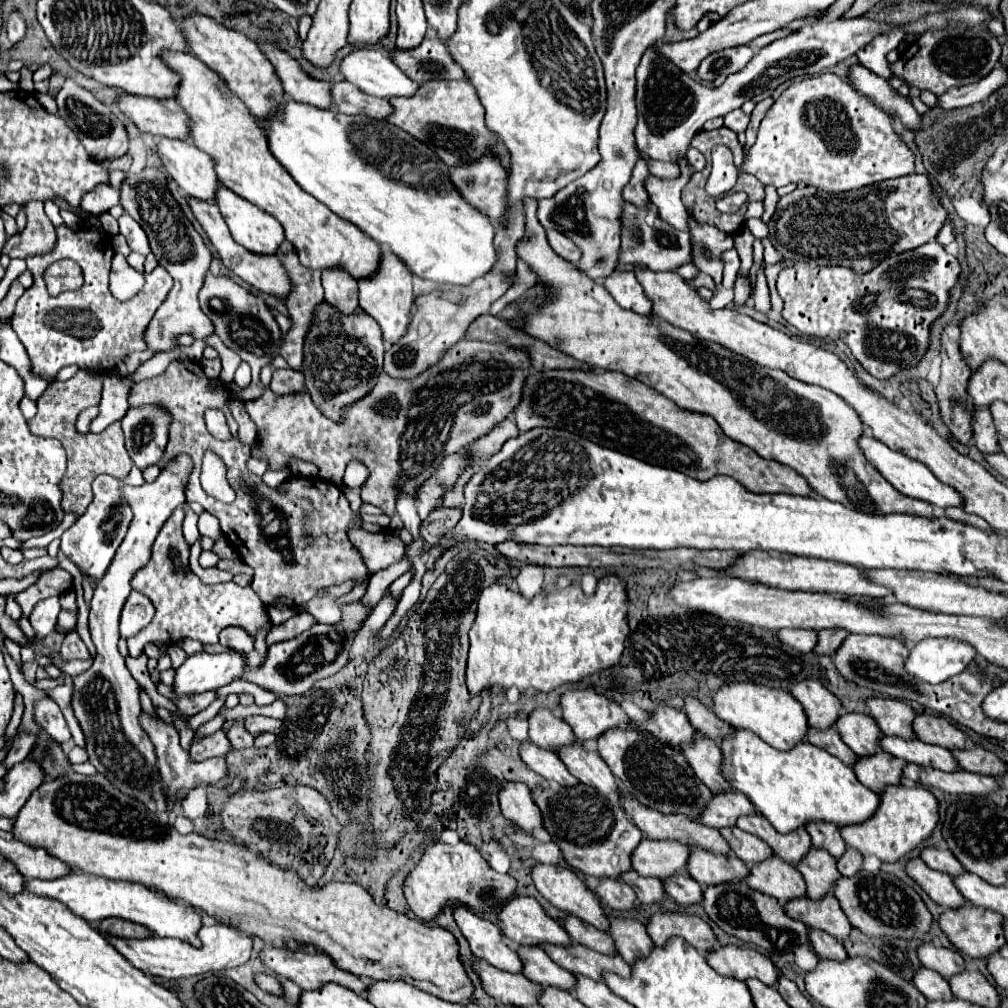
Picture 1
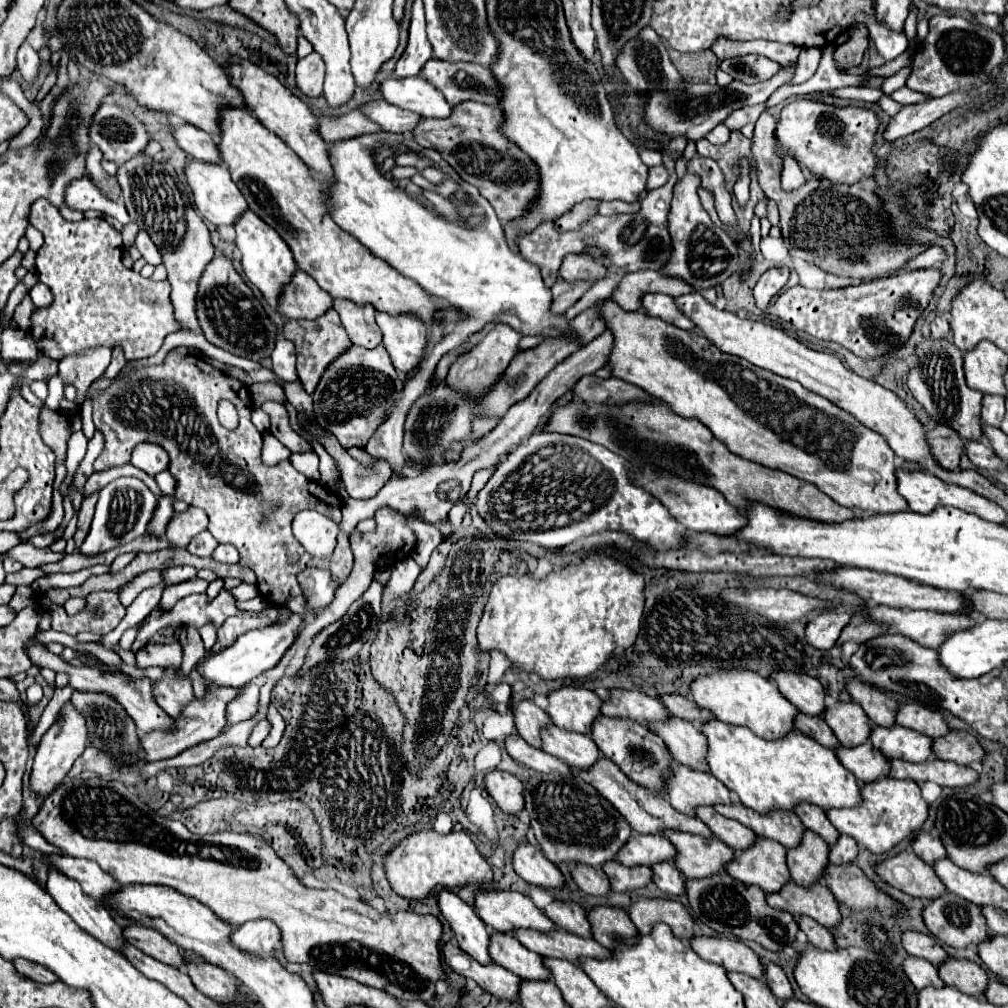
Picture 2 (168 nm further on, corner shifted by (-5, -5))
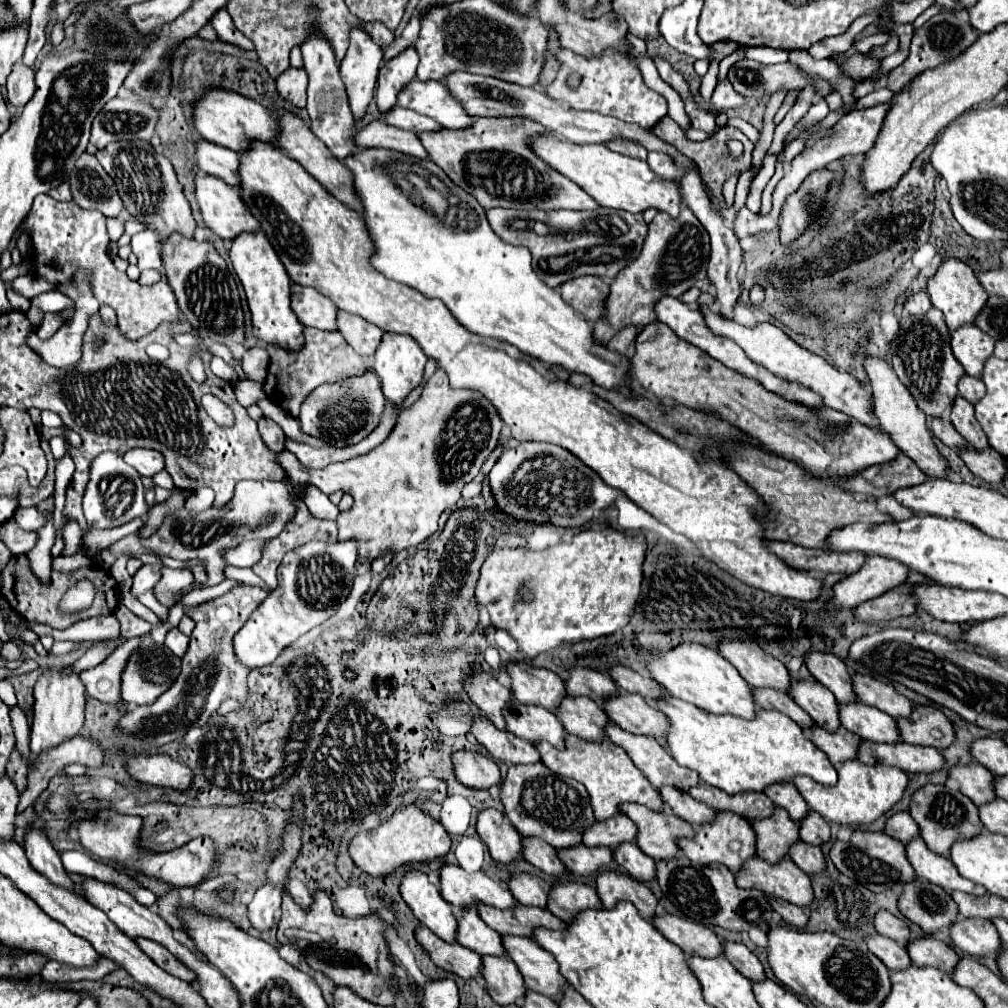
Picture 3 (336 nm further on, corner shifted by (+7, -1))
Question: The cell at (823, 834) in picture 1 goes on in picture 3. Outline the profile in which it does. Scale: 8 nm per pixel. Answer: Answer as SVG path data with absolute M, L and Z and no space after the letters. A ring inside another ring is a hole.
M773 785L773 789L765 789L765 793L777 807L785 809L793 821L799 823L807 817L809 807L795 785Z

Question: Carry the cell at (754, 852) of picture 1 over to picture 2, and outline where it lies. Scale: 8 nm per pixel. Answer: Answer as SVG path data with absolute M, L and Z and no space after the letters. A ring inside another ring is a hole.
M697 807L695 817L705 821L705 825L711 829L711 833L717 839L721 839L723 843L727 843L735 853L747 849L755 841L755 833L749 827L719 815L713 807Z

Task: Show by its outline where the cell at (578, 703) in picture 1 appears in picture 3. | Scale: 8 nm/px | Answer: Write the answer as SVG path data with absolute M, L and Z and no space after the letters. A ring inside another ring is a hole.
M511 661L509 675L513 681L513 697L523 705L537 705L557 713L561 701L567 697L565 681L549 669L525 669L525 663Z

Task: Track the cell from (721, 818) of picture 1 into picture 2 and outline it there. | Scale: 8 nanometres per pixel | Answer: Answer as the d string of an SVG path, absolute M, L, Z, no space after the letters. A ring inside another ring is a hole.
M673 765L665 787L669 803L685 815L695 815L697 805L731 803L731 793L725 785L721 785L721 781L717 781L711 773L695 771L687 765Z

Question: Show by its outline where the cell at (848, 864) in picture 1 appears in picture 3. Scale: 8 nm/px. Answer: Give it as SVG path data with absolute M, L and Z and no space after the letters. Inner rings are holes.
M809 811L809 815L799 823L799 829L801 829L801 841L809 845L821 845L831 841L831 827L819 813Z

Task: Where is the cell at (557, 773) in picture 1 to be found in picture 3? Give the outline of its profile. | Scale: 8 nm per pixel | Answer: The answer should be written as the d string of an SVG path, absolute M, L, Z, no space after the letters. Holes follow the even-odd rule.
M475 717L473 727L471 727L471 733L499 761L525 763L525 765L541 761L535 745L531 745L529 741L521 741L519 737L515 737L509 731L497 729L485 717Z

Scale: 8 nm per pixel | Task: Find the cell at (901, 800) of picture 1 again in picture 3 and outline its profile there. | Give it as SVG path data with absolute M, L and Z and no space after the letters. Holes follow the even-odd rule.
M859 759L841 763L837 767L837 773L839 773L839 781L833 787L817 785L815 781L809 781L809 777L797 777L797 781L793 783L807 801L809 809L817 811L829 823L853 825L853 827L867 827L873 821L877 821L897 801L901 801L905 787L909 783L907 773L901 769L893 769L887 765L865 765L859 763Z

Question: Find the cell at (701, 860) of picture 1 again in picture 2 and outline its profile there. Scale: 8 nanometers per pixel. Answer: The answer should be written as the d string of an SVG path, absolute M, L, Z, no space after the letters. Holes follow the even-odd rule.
M663 831L663 835L677 849L673 865L687 879L701 879L719 873L721 867L735 857L733 849L715 837L701 837L681 831Z

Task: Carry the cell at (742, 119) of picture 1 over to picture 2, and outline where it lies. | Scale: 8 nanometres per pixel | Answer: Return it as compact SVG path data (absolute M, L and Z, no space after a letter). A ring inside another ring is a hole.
M765 103L751 105L751 107L741 107L741 109L733 111L723 123L725 123L731 131L735 131L735 129L741 129L743 125L747 125L747 123L755 123L763 111L765 111Z

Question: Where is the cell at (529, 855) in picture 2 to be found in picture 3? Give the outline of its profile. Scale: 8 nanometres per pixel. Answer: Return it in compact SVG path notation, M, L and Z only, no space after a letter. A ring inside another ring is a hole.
M483 809L477 817L477 833L489 847L491 857L497 863L513 863L523 857L521 835L511 821L497 809Z

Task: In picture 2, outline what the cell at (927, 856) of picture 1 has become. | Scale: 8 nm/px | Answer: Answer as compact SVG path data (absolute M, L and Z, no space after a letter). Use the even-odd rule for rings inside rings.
M919 831L919 833L915 835L915 839L911 841L911 847L913 847L915 855L921 857L921 859L923 859L925 863L929 863L929 865L931 865L933 861L937 861L937 859L947 857L941 839L937 839L937 837L933 837L931 833L925 833L925 831Z

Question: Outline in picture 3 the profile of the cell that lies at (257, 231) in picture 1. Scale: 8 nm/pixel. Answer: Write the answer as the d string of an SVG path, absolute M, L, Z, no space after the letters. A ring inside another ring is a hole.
M245 231L239 233L231 241L229 249L231 263L235 267L237 277L243 283L251 319L253 319L253 333L263 339L265 343L277 343L285 349L299 349L303 345L303 325L297 321L295 313L289 307L289 275L285 273L285 267L281 265L275 249L269 245L263 231Z

